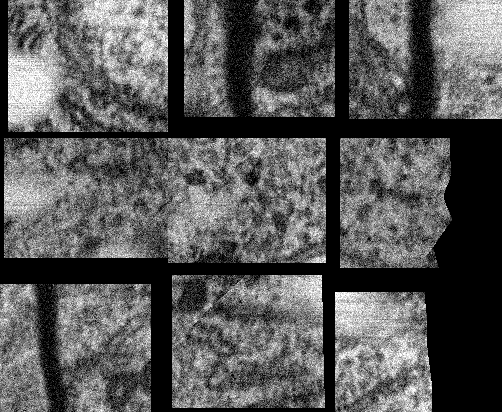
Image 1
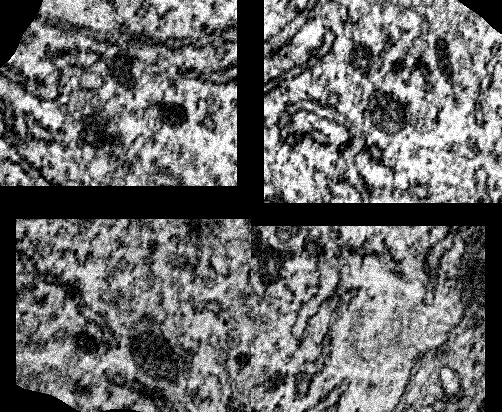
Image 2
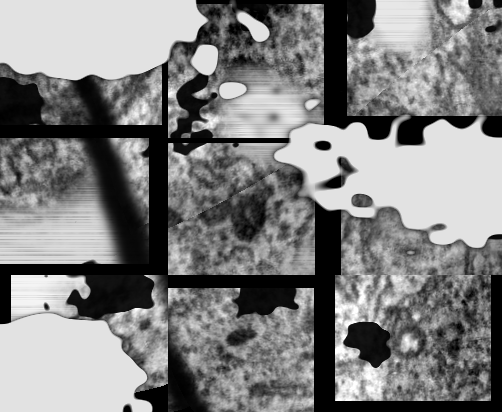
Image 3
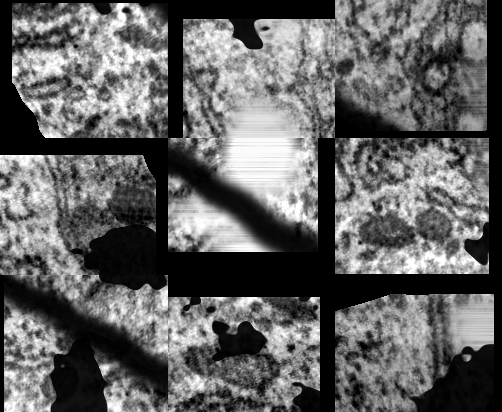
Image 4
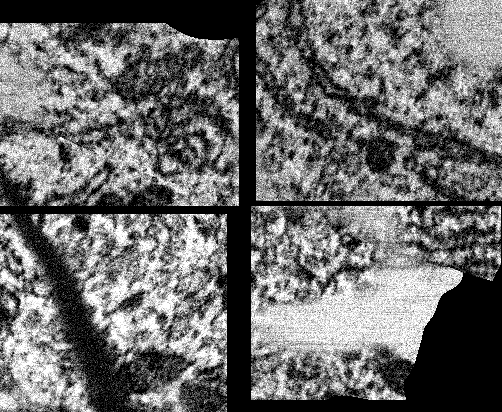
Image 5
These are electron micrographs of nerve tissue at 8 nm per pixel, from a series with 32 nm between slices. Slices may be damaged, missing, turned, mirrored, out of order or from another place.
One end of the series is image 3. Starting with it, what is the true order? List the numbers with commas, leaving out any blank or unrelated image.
3, 2, 1, 5, 4

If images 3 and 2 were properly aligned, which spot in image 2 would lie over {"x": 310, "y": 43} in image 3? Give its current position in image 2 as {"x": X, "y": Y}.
{"x": 453, "y": 112}

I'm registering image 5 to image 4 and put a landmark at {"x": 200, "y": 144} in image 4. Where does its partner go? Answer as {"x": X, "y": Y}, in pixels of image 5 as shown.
{"x": 376, "y": 89}

